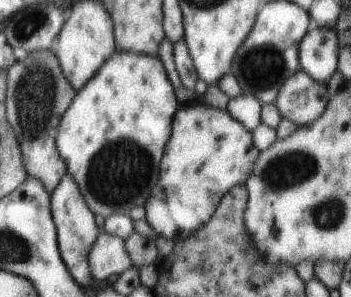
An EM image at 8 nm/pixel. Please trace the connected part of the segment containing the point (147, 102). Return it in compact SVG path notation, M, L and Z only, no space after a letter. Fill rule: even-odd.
M116 49L96 74L76 91L62 115L56 146L66 163L67 172L77 182L88 208L95 215L104 218L113 214L129 215L134 207L144 205L157 183L159 161L169 141L173 118L179 106L181 103L159 57L125 50Z

